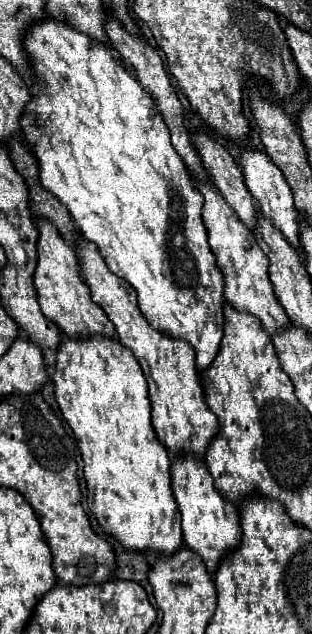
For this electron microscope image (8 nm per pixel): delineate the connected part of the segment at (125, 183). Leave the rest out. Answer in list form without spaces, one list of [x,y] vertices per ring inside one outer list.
[[[49,17],[51,21],[39,21],[35,25],[29,27],[27,31],[27,39],[25,39],[25,49],[31,57],[31,65],[33,65],[33,73],[35,73],[35,83],[31,87],[31,95],[33,101],[27,105],[27,111],[21,119],[21,127],[25,131],[25,141],[29,143],[29,147],[33,149],[33,153],[39,159],[39,169],[41,169],[41,185],[51,191],[71,213],[73,223],[77,225],[77,229],[81,231],[81,235],[95,243],[103,255],[103,259],[107,261],[109,269],[125,279],[129,285],[133,285],[133,289],[137,291],[137,301],[139,307],[143,311],[143,315],[147,317],[149,325],[155,327],[157,331],[169,335],[169,337],[179,337],[185,339],[193,345],[195,349],[195,363],[197,363],[197,371],[205,371],[209,367],[209,363],[215,359],[217,351],[219,351],[219,343],[223,337],[223,325],[225,325],[225,315],[223,315],[223,307],[225,307],[225,297],[223,297],[223,275],[217,267],[217,259],[215,253],[211,251],[209,243],[207,243],[207,229],[205,223],[201,219],[201,211],[203,211],[203,195],[197,191],[195,183],[191,181],[191,175],[183,163],[183,159],[179,159],[179,153],[171,147],[169,141],[169,131],[167,125],[163,123],[163,117],[159,115],[159,111],[155,111],[155,103],[151,99],[151,95],[147,95],[143,91],[143,87],[139,87],[139,81],[121,65],[119,53],[113,49],[107,49],[103,43],[71,29],[69,25]]]

